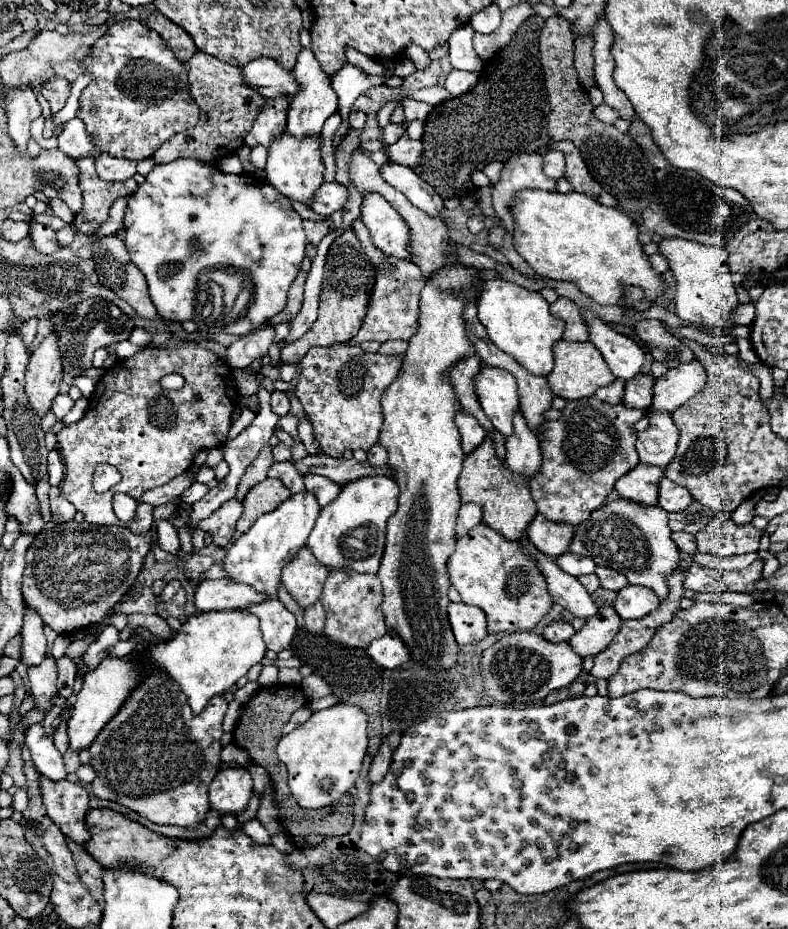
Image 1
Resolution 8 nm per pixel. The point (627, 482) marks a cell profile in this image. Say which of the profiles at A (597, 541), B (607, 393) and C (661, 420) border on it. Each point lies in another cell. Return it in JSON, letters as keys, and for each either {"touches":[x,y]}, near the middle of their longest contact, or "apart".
{"A":{"touches":[637,502]},"B":"apart","C":{"touches":[651,465]}}

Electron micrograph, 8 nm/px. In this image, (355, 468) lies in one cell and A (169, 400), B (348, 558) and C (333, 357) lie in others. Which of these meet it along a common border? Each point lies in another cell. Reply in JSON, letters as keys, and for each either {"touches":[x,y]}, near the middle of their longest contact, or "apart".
{"A":"apart","B":{"touches":[360,477]},"C":{"touches":[330,455]}}

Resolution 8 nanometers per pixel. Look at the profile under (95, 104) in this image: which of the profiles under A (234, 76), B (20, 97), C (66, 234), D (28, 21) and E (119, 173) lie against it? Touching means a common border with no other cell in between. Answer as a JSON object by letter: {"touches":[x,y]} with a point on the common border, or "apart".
{"A":{"touches":[194,102]},"B":"apart","C":"apart","D":"apart","E":{"touches":[118,157]}}

